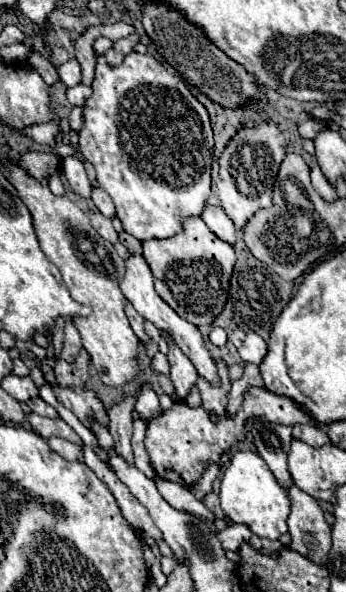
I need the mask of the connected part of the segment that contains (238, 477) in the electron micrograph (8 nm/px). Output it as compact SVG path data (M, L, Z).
M237 452L233 454L229 466L223 472L221 480L221 508L235 522L245 524L259 538L279 540L287 532L287 516L289 516L289 496L287 490L281 488L275 476L269 472L267 464L257 452Z

